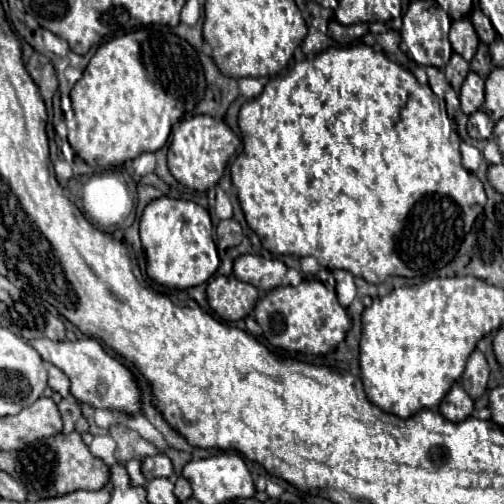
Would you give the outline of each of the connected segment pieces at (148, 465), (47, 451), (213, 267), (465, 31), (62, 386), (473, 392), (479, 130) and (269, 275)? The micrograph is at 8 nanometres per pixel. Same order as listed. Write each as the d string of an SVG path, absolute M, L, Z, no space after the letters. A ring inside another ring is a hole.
M159 452L155 456L143 458L143 474L145 474L147 480L159 478L159 476L171 478L173 476L173 464L171 464L171 460L163 452Z
M79 432L55 434L25 446L17 456L15 474L33 500L65 496L75 490L99 490L109 482L109 466L89 452Z
M161 196L149 202L141 216L141 244L147 256L147 276L167 288L193 288L207 282L219 268L209 212L191 200Z
M463 18L463 20L457 20L457 22L451 24L449 40L451 40L453 50L457 54L461 54L465 60L471 60L473 54L477 52L477 46L479 46L477 32L475 32L469 18Z
M45 364L47 372L49 372L49 386L53 388L53 392L59 392L63 398L69 396L69 378L53 364Z
M475 350L467 360L467 368L461 376L461 384L463 384L465 392L475 400L487 390L487 380L489 380L487 360L479 350Z
M477 110L475 114L469 116L467 132L469 132L471 138L487 140L487 138L491 138L491 134L493 134L493 126L495 126L495 120L491 120L483 110Z
M243 254L233 262L233 274L255 288L267 292L285 282L287 266L281 260L267 260L263 256Z

